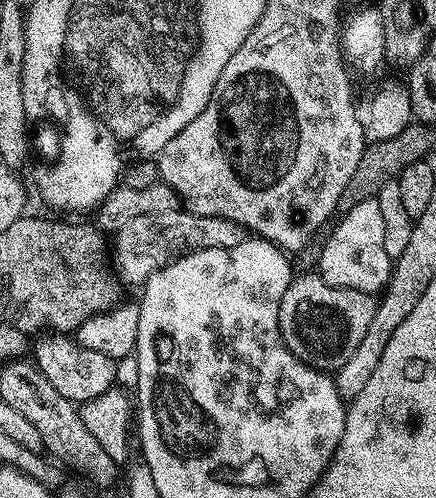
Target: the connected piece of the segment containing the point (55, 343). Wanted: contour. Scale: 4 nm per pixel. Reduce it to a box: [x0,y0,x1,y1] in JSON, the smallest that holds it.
[32,332,119,404]

